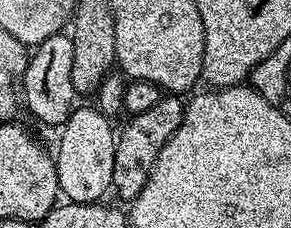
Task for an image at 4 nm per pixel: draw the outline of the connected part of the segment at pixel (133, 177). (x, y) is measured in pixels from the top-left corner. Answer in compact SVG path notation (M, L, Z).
M164 94L154 106L150 106L150 110L142 110L142 114L127 121L129 124L124 129L119 129L114 150L114 178L111 186L114 196L116 192L117 198L125 202L138 198L142 186L146 186L148 175L152 172L162 146L166 146L168 139L176 133L184 120L185 107L185 101L179 95Z

